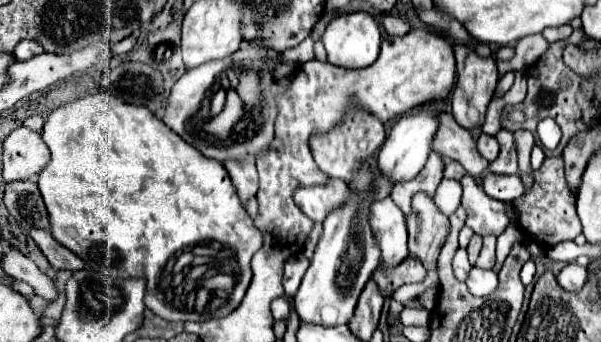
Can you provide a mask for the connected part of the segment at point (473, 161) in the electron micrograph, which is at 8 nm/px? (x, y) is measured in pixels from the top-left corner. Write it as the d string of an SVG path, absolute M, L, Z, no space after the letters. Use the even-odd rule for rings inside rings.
M450 113L440 115L440 133L436 135L432 149L440 153L444 159L458 161L466 169L466 173L470 173L472 177L482 177L482 173L490 165L478 153L474 135L470 131L460 129L460 125L456 125Z

